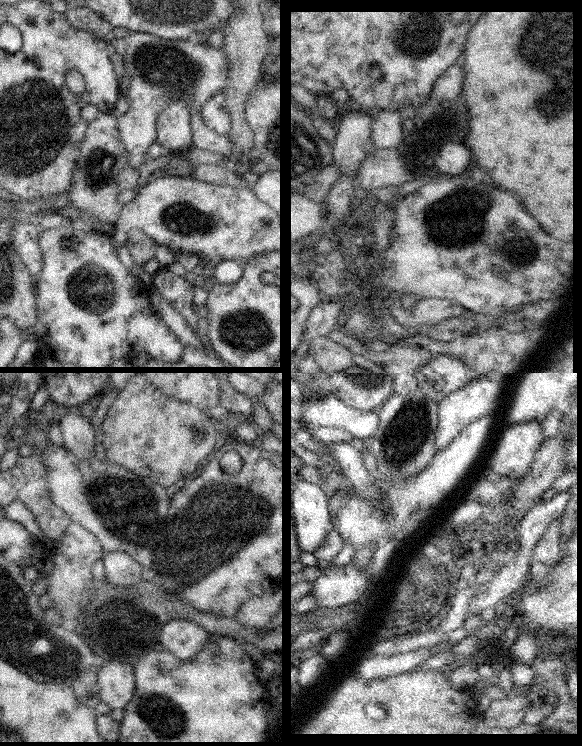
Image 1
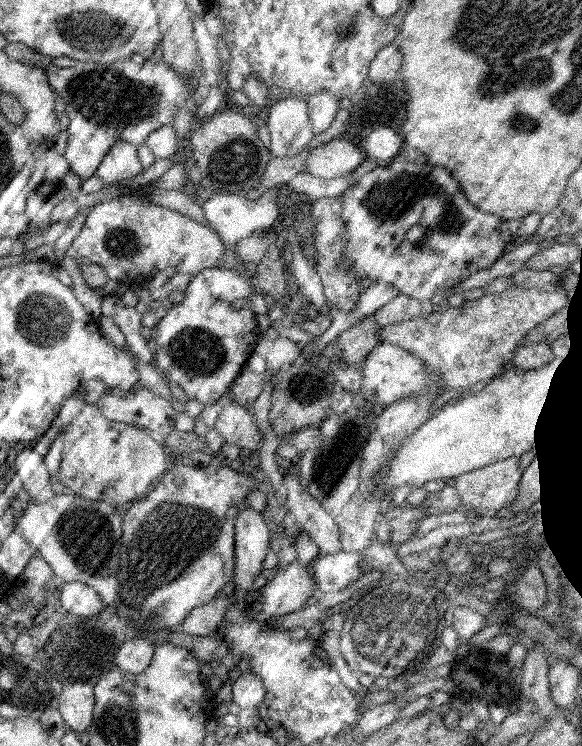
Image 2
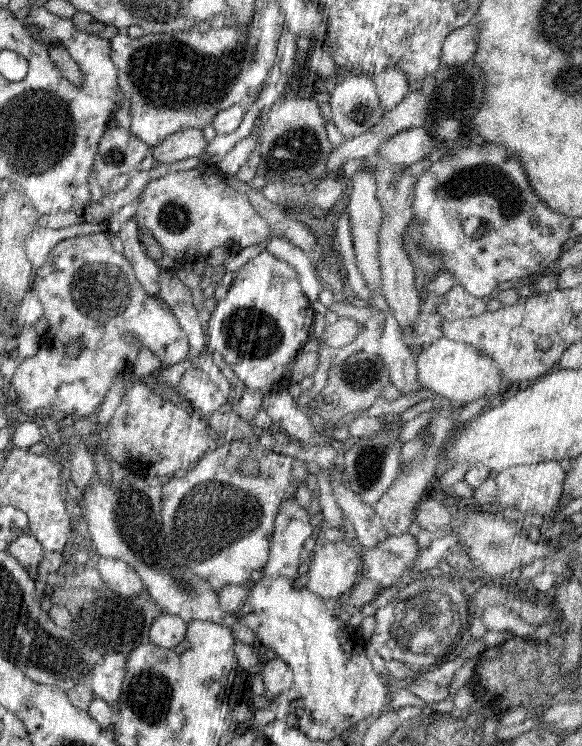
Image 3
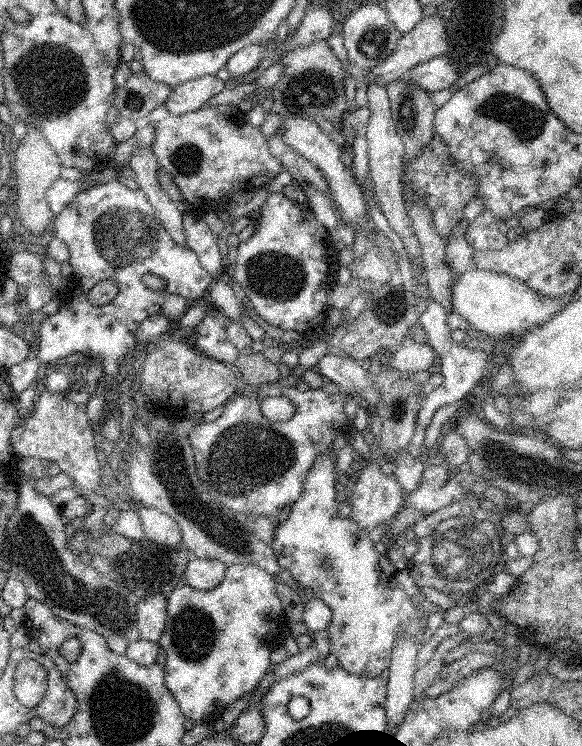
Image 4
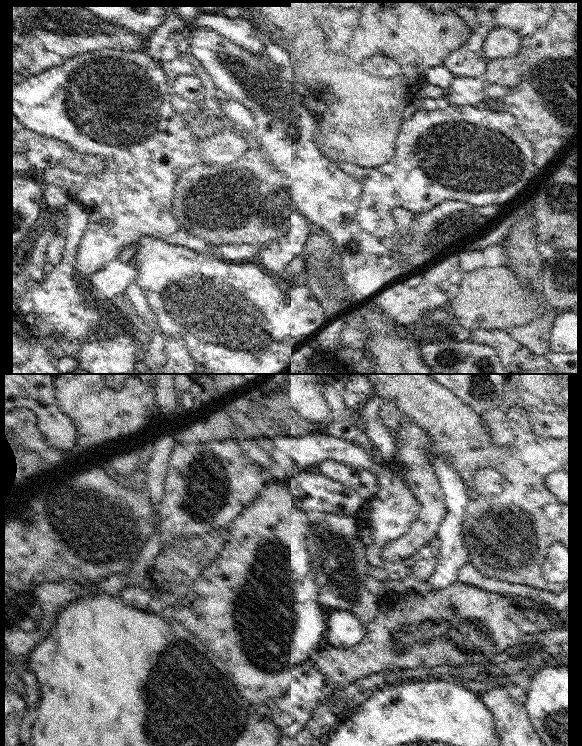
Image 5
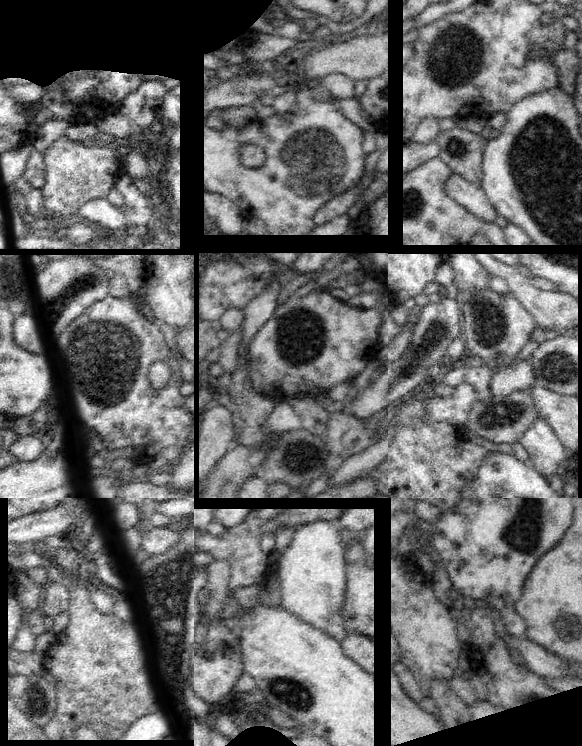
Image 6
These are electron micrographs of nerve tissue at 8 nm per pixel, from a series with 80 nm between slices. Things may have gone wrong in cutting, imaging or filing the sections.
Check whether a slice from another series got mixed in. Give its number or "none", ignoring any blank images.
5

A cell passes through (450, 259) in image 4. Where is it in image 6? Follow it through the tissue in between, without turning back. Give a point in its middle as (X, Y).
(358, 516)

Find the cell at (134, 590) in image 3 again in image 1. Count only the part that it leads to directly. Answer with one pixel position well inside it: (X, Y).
(121, 570)

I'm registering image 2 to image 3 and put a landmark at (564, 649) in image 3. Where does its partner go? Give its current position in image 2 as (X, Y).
(531, 651)

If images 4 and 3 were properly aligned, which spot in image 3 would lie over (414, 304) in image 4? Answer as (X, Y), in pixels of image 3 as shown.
(389, 373)

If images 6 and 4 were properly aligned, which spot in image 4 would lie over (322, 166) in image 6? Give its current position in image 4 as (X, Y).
(134, 229)

